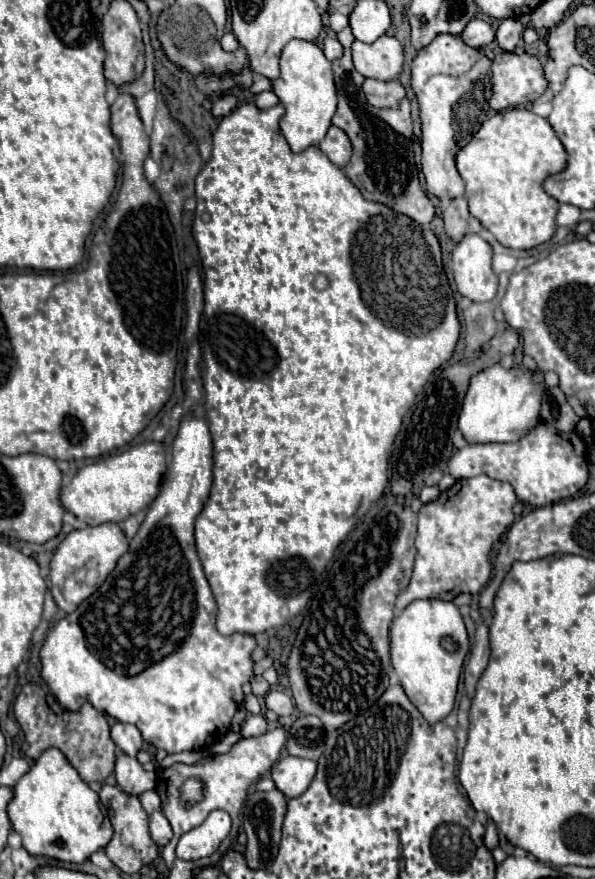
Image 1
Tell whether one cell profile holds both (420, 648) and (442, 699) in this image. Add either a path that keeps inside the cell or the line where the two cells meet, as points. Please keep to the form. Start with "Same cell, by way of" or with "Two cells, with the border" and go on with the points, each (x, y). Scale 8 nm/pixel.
Same cell, by way of (437, 671)

